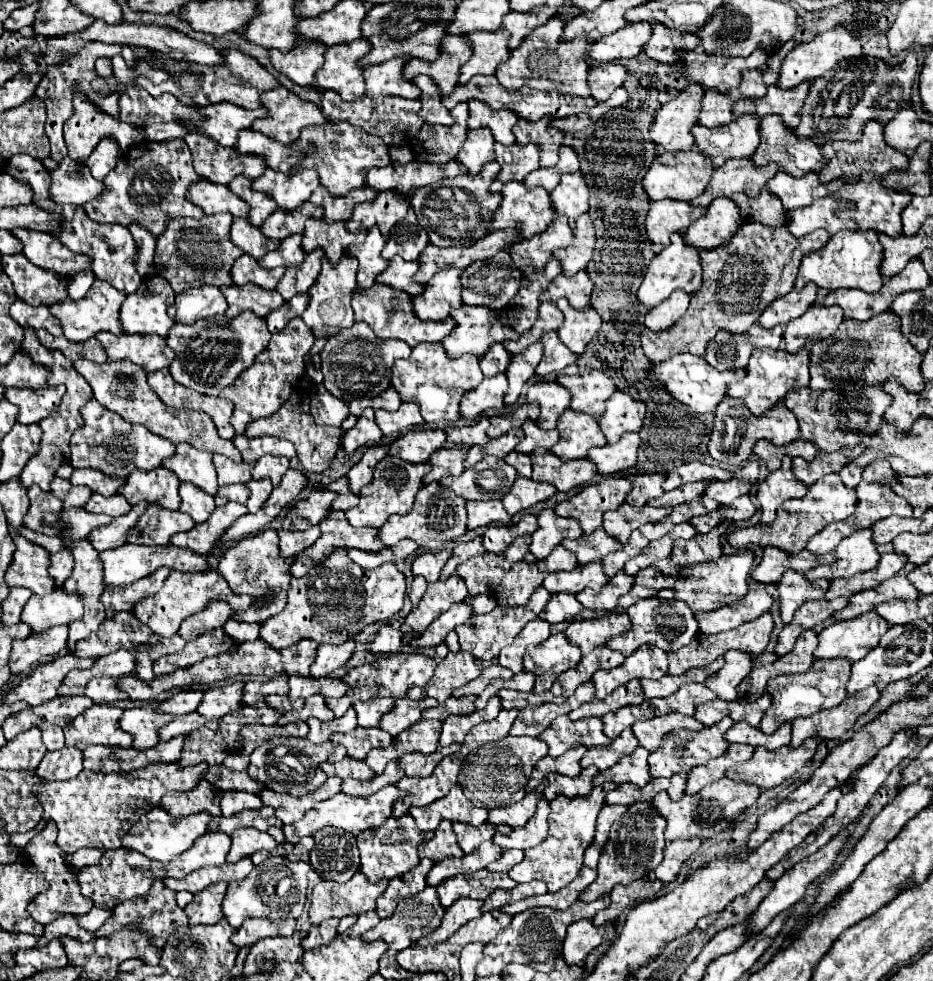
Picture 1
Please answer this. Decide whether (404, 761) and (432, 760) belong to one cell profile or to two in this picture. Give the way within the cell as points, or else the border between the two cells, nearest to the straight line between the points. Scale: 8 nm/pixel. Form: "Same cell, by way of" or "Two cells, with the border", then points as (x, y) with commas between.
Same cell, by way of (426, 770)

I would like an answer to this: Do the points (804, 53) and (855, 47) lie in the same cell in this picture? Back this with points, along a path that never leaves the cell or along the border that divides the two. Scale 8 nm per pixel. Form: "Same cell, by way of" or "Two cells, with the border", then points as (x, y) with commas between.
Same cell, by way of (829, 49)

